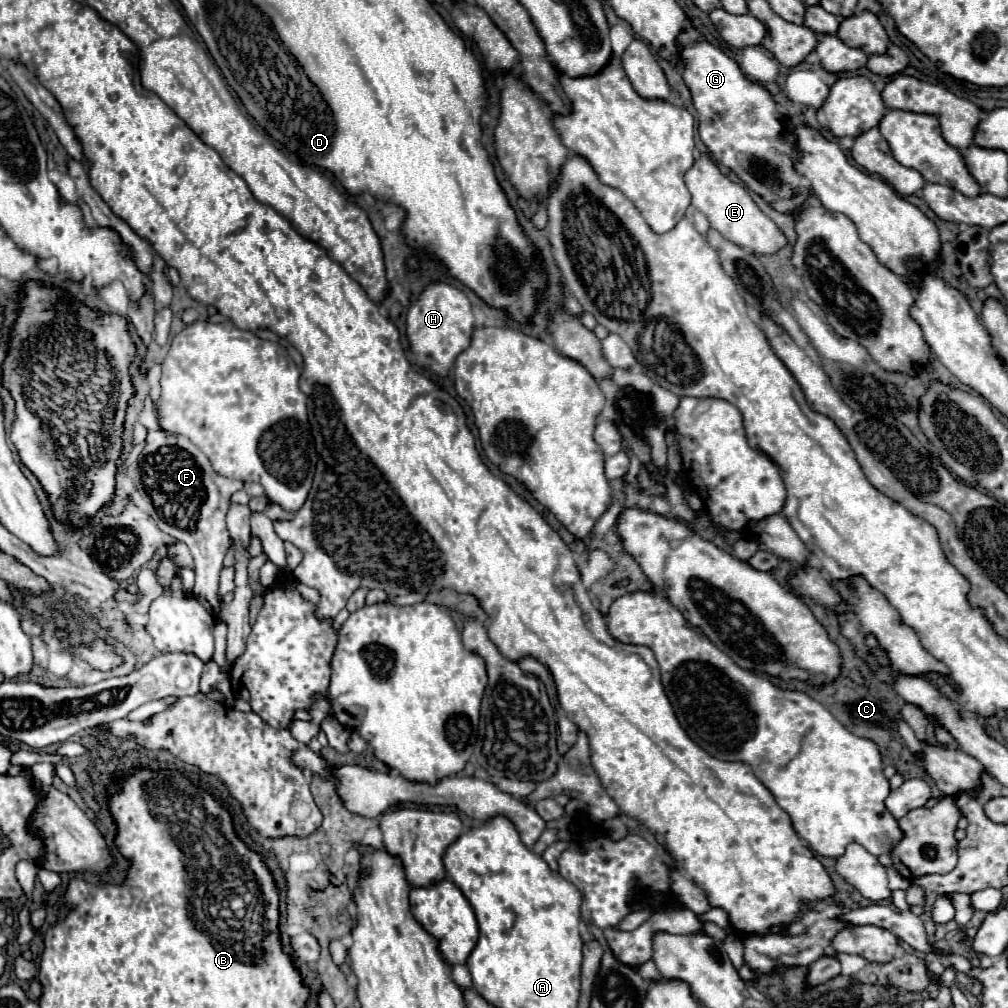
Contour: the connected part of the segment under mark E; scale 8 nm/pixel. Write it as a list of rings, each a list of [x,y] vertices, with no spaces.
[[[701,154],[693,166],[685,172],[685,184],[691,192],[691,204],[703,212],[717,232],[721,232],[727,240],[735,242],[737,246],[749,248],[753,254],[773,254],[781,246],[785,246],[785,236],[783,232],[775,226],[775,222],[765,216],[751,194],[737,182],[731,182],[711,160],[711,156]]]

